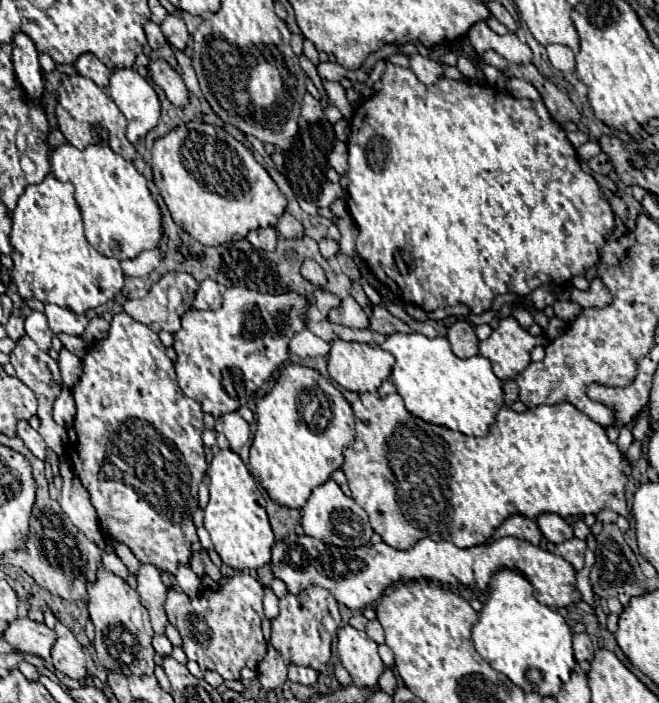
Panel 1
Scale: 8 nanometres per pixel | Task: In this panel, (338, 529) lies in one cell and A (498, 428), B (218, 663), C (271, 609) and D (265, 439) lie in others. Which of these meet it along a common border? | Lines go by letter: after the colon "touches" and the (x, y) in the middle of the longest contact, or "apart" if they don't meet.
A: touches (364, 511)
B: apart
C: apart
D: touches (313, 489)

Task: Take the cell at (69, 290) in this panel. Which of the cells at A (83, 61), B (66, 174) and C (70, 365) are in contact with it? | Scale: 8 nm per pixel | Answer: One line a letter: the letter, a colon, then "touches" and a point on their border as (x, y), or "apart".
A: apart
B: touches (82, 218)
C: apart

